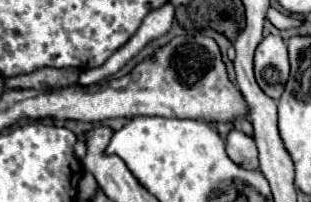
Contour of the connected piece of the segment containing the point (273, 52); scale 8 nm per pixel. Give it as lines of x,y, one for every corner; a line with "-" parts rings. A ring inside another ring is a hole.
266,35
256,47
256,55
254,55
256,83
268,97
278,101
280,95
284,93
288,71
290,71
288,51
282,37

